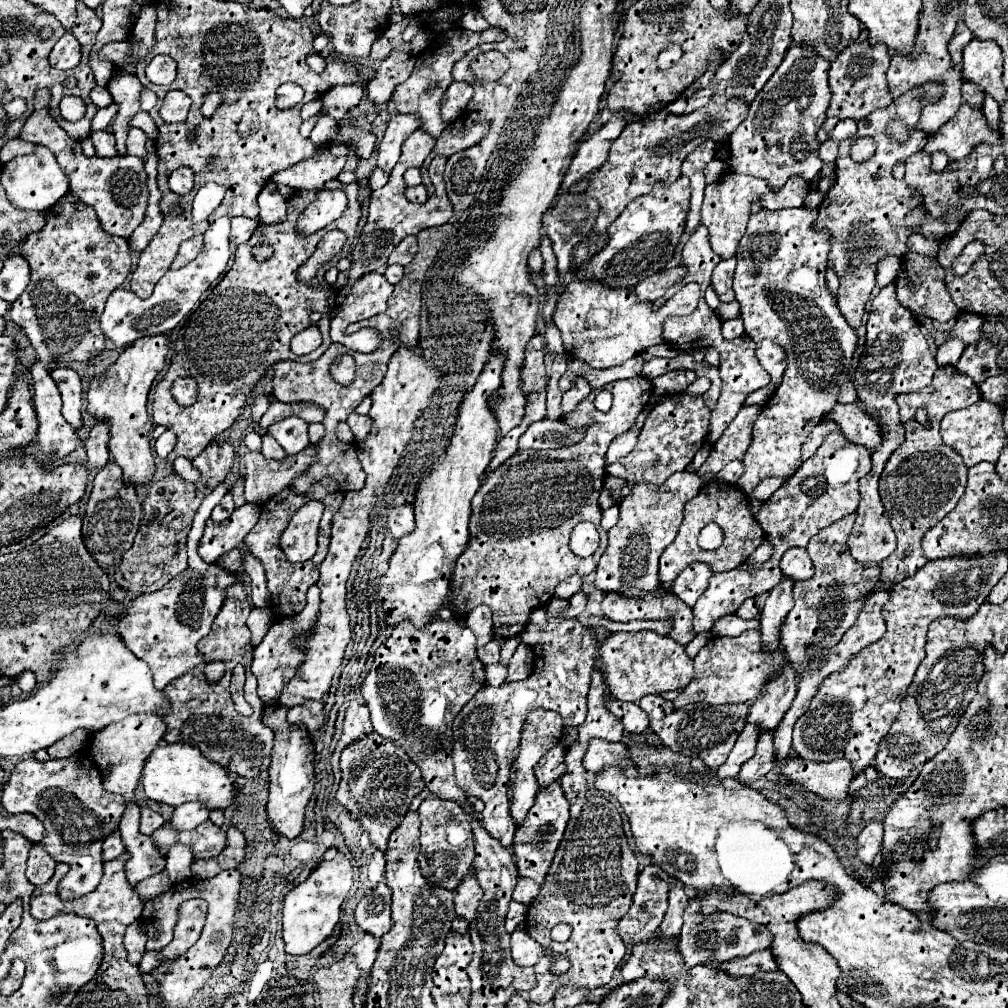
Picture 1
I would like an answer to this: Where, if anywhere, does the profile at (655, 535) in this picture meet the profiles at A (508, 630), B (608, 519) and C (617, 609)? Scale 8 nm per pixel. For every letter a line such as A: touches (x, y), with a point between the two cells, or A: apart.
A: touches (603, 551)
B: touches (618, 517)
C: touches (636, 595)

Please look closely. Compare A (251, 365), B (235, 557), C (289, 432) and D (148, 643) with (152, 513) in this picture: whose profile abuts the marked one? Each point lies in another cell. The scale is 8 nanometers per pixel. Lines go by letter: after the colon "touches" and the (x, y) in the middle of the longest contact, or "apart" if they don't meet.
A: touches (205, 446)
B: apart
C: apart
D: touches (186, 549)

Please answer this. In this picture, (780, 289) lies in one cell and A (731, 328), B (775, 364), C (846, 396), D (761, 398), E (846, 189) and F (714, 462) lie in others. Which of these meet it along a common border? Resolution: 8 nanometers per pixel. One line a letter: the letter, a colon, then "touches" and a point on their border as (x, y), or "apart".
A: touches (742, 323)
B: touches (784, 356)
C: touches (839, 389)
D: touches (768, 399)
E: touches (842, 315)
F: touches (752, 434)

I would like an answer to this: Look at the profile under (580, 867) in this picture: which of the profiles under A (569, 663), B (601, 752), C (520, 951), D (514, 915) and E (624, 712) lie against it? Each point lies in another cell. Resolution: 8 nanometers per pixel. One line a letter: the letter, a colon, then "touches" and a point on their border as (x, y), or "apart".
A: touches (586, 699)
B: touches (588, 745)
C: touches (534, 939)
D: touches (526, 915)
E: touches (614, 715)

